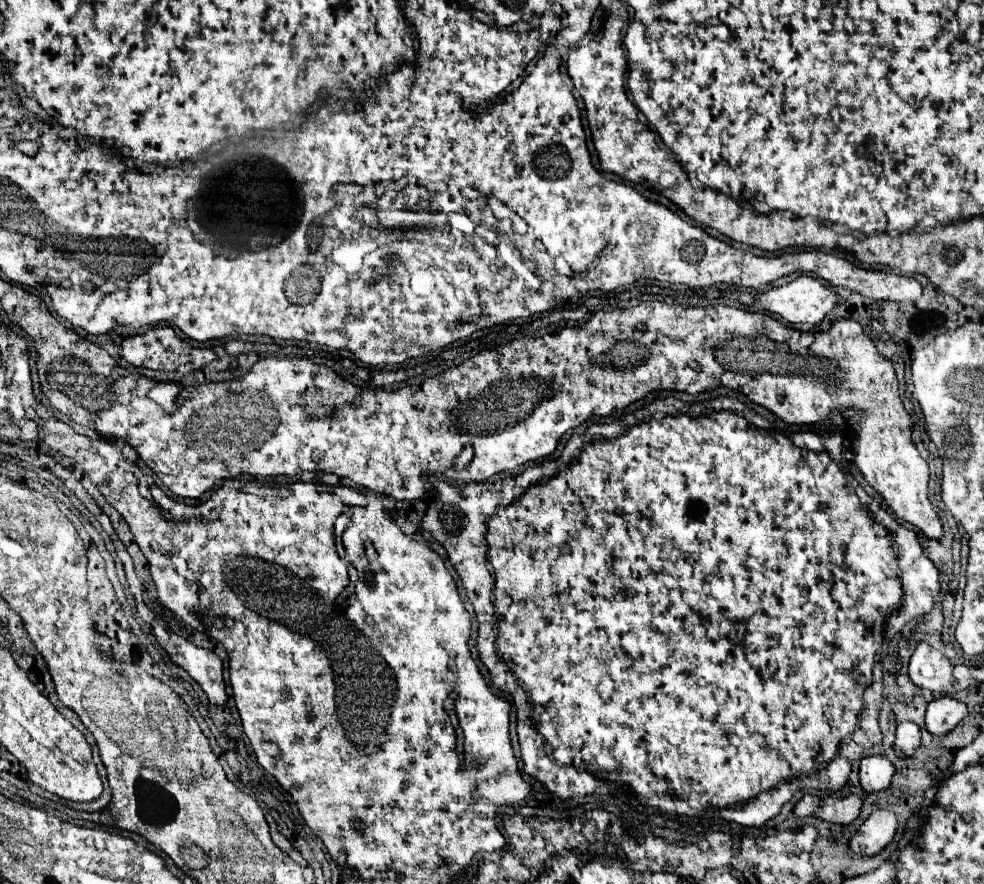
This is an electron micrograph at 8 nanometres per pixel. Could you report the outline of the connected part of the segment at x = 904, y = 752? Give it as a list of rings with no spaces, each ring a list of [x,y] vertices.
[[[900,722],[896,728],[894,752],[906,758],[912,756],[918,746],[920,746],[920,728],[914,722]]]

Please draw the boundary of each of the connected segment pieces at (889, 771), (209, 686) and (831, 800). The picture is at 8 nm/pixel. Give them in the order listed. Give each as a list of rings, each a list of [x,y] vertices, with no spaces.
[[[868,756],[860,762],[860,784],[868,794],[886,790],[894,772],[896,768],[886,756]]]
[[[170,632],[170,640],[166,644],[166,652],[172,662],[184,668],[206,692],[212,704],[224,704],[224,680],[222,680],[222,660],[206,648],[198,648],[182,636]]]
[[[850,794],[846,798],[838,796],[826,796],[822,800],[822,806],[816,810],[816,816],[832,822],[832,824],[852,824],[862,808],[862,798],[856,794]]]

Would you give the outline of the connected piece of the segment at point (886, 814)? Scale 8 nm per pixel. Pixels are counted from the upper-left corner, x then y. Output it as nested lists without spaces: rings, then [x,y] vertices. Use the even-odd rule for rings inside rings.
[[[876,810],[850,838],[850,848],[862,856],[874,856],[892,842],[896,828],[898,828],[898,818],[894,812]]]

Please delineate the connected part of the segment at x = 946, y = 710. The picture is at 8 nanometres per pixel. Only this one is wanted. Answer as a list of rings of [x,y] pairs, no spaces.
[[[944,696],[944,698],[932,700],[926,710],[926,730],[936,736],[948,734],[962,722],[966,714],[968,714],[966,706],[954,698]]]

